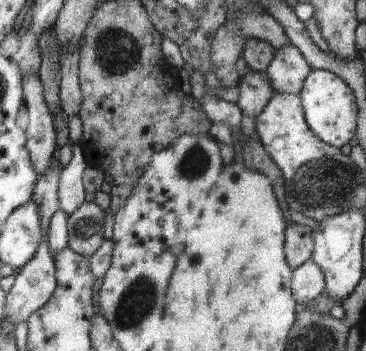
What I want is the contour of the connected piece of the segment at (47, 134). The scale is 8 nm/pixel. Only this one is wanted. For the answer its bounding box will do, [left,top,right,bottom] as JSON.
[23,73,57,174]

